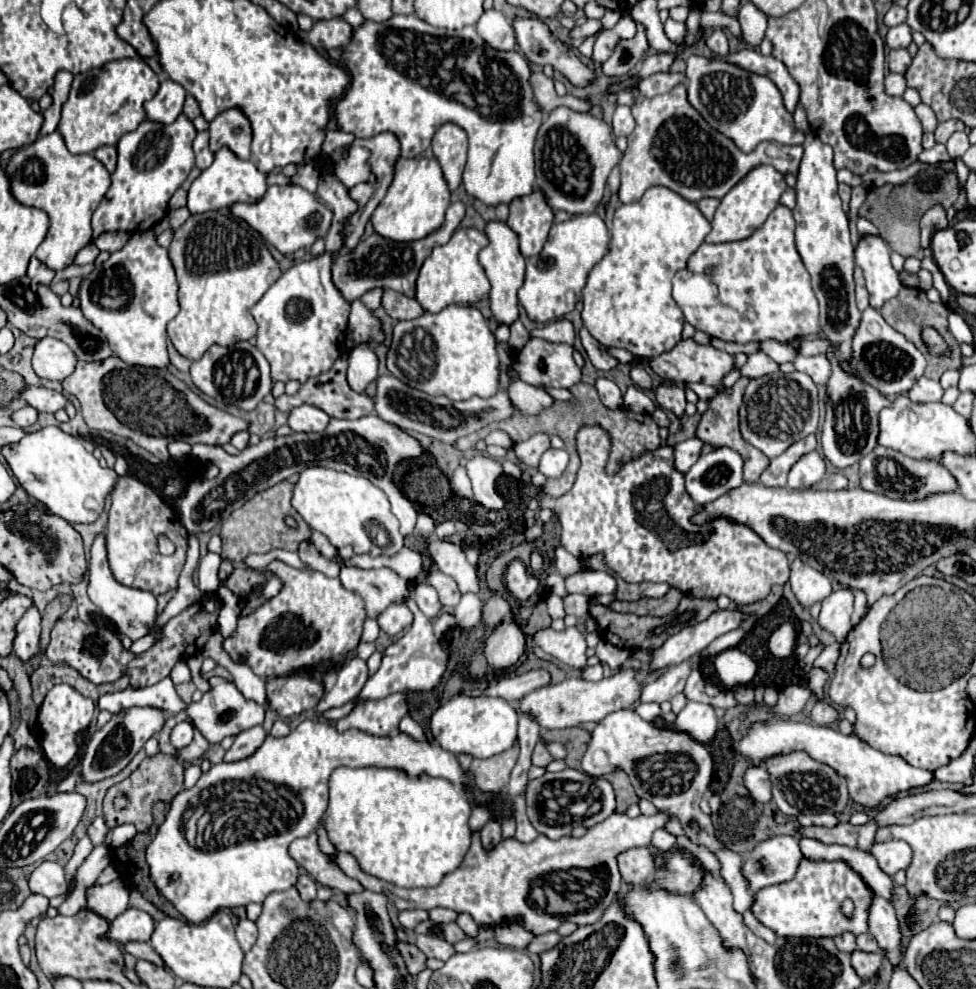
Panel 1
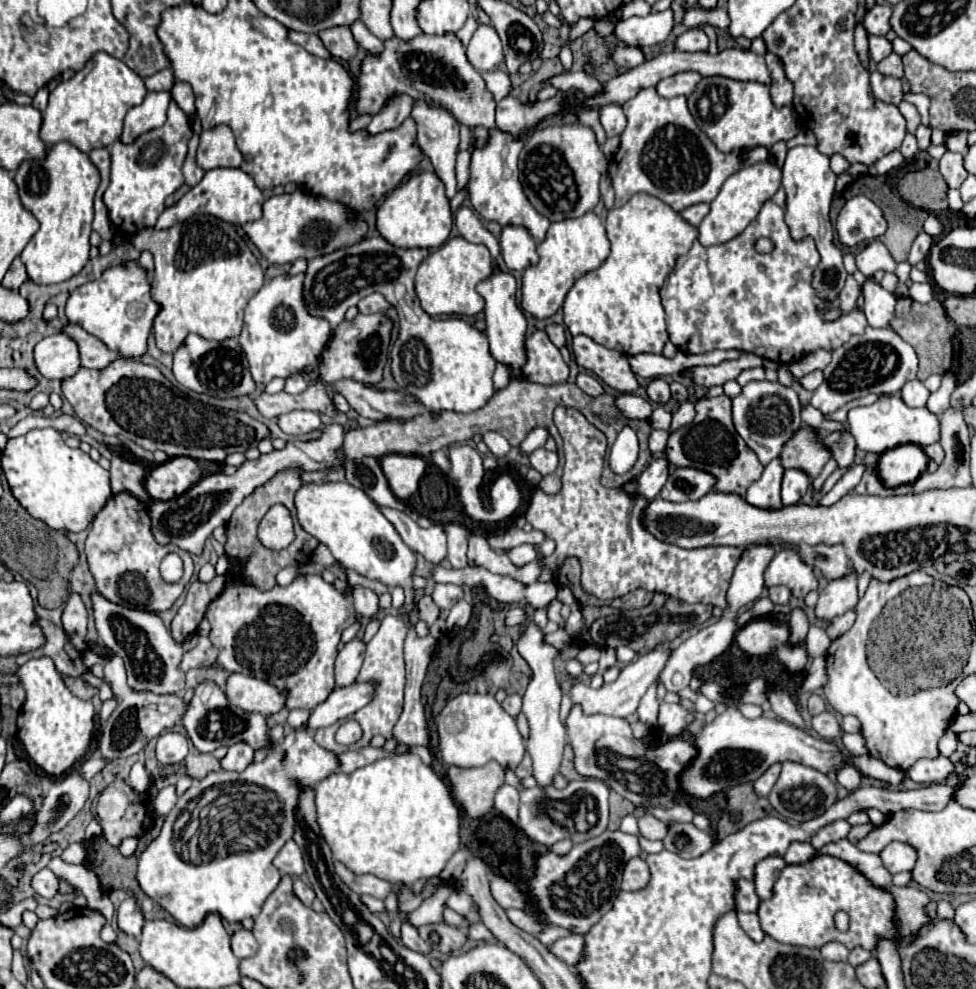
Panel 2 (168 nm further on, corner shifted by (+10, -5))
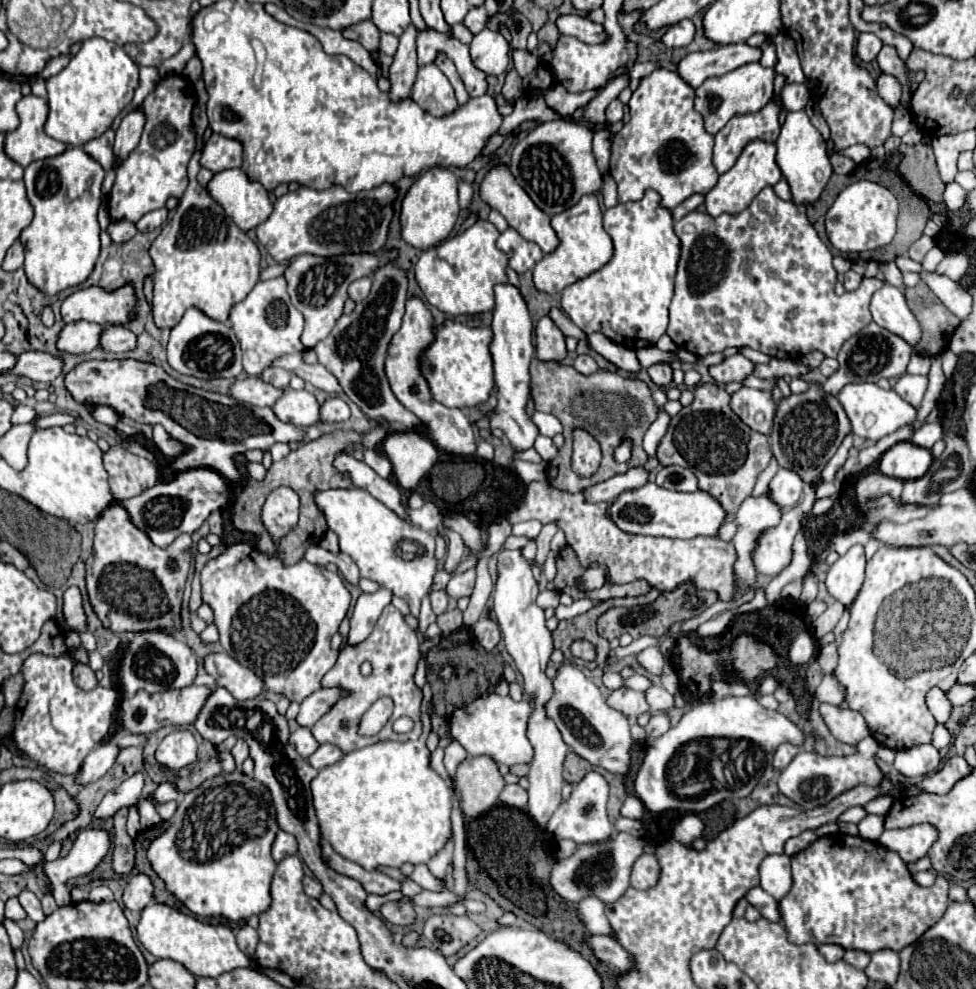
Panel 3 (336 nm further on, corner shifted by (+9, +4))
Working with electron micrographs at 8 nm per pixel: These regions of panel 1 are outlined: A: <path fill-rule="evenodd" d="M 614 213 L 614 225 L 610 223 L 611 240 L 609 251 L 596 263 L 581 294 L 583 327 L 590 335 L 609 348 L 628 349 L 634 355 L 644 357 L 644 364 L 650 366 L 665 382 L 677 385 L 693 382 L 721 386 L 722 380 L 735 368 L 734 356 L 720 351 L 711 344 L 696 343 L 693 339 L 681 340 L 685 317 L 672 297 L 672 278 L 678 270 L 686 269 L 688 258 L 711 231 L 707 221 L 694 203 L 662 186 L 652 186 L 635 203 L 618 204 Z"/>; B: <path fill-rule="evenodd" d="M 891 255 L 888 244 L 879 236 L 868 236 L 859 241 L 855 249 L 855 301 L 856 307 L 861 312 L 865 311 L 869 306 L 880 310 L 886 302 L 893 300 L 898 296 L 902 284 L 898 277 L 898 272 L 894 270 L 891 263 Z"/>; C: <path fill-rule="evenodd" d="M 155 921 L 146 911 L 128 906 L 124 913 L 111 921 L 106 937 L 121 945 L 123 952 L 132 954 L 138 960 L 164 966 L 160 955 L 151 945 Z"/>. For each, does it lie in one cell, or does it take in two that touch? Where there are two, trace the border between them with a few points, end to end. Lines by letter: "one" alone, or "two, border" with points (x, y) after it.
A: two, border (681, 340), (670, 350), (645, 358)
B: two, border (855, 266), (858, 265), (861, 268), (865, 288), (868, 291), (869, 305)
C: two, border (150, 942), (128, 940), (121, 946)

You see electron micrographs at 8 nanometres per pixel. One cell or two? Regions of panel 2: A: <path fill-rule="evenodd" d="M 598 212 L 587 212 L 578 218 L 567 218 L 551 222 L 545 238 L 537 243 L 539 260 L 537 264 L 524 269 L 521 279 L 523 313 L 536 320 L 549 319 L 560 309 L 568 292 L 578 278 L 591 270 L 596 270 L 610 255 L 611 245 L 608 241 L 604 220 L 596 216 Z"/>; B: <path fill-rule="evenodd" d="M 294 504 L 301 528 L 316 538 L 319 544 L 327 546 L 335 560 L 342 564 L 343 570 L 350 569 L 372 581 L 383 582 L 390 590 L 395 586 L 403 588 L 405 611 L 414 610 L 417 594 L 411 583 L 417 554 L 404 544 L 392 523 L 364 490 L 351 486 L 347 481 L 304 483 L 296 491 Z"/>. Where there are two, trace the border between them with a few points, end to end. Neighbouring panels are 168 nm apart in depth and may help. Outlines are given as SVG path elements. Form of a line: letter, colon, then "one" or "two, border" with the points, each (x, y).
A: one
B: one

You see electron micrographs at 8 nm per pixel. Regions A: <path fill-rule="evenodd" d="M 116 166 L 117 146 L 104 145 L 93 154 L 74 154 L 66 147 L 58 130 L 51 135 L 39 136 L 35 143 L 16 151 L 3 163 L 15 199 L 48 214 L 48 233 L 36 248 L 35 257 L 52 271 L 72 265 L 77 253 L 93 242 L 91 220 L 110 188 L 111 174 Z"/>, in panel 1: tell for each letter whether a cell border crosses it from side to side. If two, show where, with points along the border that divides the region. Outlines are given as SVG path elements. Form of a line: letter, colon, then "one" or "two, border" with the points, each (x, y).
A: two, border (93, 153), (93, 156), (110, 174)

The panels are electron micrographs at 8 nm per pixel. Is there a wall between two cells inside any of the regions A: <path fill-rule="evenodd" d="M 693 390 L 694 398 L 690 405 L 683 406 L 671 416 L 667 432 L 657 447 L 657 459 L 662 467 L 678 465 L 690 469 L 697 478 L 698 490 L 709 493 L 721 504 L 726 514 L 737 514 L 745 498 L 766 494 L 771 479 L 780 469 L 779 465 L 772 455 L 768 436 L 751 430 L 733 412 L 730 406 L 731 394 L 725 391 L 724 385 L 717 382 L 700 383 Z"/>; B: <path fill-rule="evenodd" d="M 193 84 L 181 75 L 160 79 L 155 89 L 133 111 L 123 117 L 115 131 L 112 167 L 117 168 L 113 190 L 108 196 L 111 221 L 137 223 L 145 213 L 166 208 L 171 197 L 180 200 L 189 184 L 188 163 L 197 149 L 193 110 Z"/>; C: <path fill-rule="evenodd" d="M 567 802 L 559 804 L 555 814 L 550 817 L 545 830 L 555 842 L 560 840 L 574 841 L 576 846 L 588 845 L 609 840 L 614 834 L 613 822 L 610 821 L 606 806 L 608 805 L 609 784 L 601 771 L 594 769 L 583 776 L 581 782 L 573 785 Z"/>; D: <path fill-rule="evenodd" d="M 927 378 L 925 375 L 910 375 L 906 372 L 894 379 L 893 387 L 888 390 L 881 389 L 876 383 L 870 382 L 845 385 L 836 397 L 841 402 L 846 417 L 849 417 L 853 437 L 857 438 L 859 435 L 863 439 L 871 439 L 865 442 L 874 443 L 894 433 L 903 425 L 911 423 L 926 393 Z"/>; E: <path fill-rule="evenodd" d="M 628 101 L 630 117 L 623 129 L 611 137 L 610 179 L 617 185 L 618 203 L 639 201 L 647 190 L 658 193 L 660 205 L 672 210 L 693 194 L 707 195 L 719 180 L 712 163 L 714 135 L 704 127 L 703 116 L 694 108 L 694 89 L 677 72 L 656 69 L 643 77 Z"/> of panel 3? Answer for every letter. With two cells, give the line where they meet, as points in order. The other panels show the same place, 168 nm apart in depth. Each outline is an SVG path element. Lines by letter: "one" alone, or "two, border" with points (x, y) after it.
A: two, border (773, 457), (756, 478), (751, 492), (752, 495)
B: two, border (140, 105), (144, 115), (144, 124), (138, 143), (118, 168)
C: one
D: two, border (893, 387), (904, 400), (916, 410)
E: one

